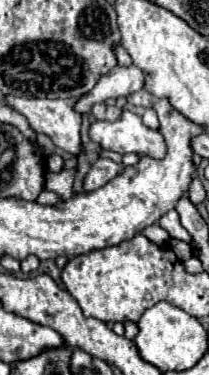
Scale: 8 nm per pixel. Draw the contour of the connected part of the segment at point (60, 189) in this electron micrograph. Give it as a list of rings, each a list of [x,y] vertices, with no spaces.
[[[76,166],[70,168],[70,170],[62,170],[58,174],[52,174],[48,172],[46,176],[46,190],[52,190],[56,192],[62,200],[68,200],[70,194],[72,194],[72,184],[74,184],[74,174],[76,174]]]

